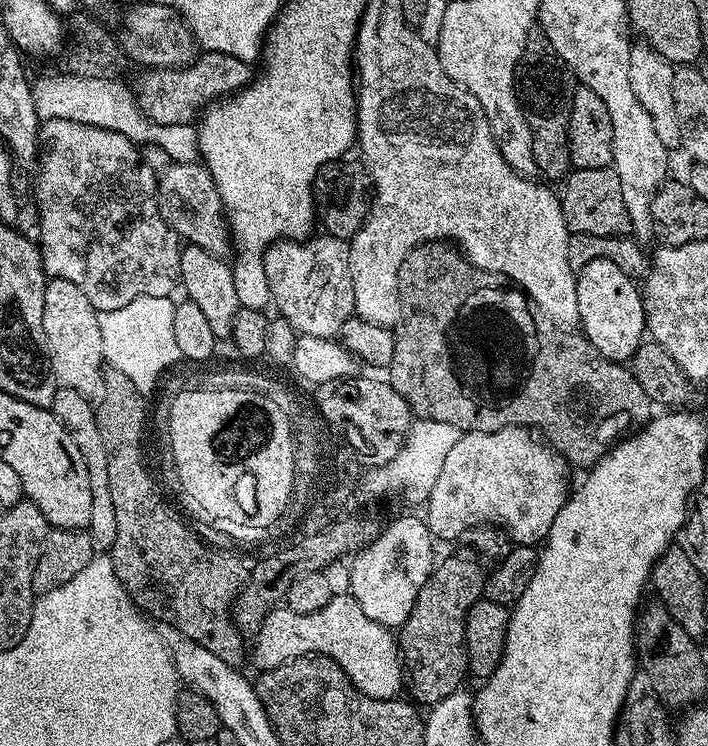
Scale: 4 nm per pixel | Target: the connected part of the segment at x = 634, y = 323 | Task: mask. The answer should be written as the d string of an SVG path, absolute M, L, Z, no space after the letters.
M594 258L594 262L582 266L582 270L576 273L579 327L584 328L583 339L610 361L631 361L638 346L646 339L646 316L644 320L640 286L622 274L622 269L614 266L614 262L606 262L606 258Z

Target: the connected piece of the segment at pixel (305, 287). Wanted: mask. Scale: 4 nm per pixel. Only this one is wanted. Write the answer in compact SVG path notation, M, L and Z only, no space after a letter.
M320 234L307 242L303 240L277 240L264 257L264 269L272 295L271 303L276 304L279 315L302 336L313 336L322 340L339 337L343 323L354 316L354 286L348 269L349 241L339 240L327 234Z

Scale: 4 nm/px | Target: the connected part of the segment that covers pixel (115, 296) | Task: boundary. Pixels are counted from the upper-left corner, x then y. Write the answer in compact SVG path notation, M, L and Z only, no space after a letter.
M54 118L45 120L40 125L40 154L38 157L38 173L40 172L40 184L35 185L34 200L40 203L40 240L38 247L40 258L44 262L45 273L49 277L74 282L86 298L96 307L97 313L118 310L139 296L149 296L150 298L162 298L163 296L171 297L172 291L177 291L180 284L180 253L182 251L182 241L170 226L162 218L158 210L158 198L156 197L157 173L152 173L152 168L146 161L140 157L141 149L122 134L114 130L106 130L98 126L86 126L82 122L70 122L66 118Z

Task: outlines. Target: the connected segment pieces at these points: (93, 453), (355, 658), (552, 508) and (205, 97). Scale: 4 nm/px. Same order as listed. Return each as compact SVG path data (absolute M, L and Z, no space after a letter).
M60 386L56 389L50 410L62 422L70 438L74 438L74 446L78 446L82 454L82 462L86 462L86 474L90 474L90 522L87 531L97 549L111 550L114 534L118 534L118 522L114 519L114 502L110 499L110 462L106 462L106 446L102 444L102 430L98 430L95 407L89 397Z
M350 594L333 595L332 601L322 606L320 612L314 614L298 614L286 606L277 606L266 614L262 626L254 634L256 645L251 645L250 660L257 664L257 669L267 670L277 668L299 656L328 656L350 678L350 682L362 694L379 700L394 700L401 695L400 691L406 688L406 673L404 662L400 655L400 645L393 629L384 624L374 622L374 618L366 618L366 610L358 606L358 602Z
M525 427L506 428L493 433L465 432L454 442L450 454L446 454L446 462L442 462L442 474L438 474L438 482L434 482L426 501L426 523L437 541L459 541L469 530L481 526L495 526L507 532L516 546L536 546L546 539L554 518L558 518L558 510L562 510L570 495L570 465L543 439L535 440L532 436L536 437Z
M204 52L184 68L150 68L141 71L140 89L135 89L136 104L155 124L192 124L209 104L233 96L249 87L254 79L253 65L230 54Z

